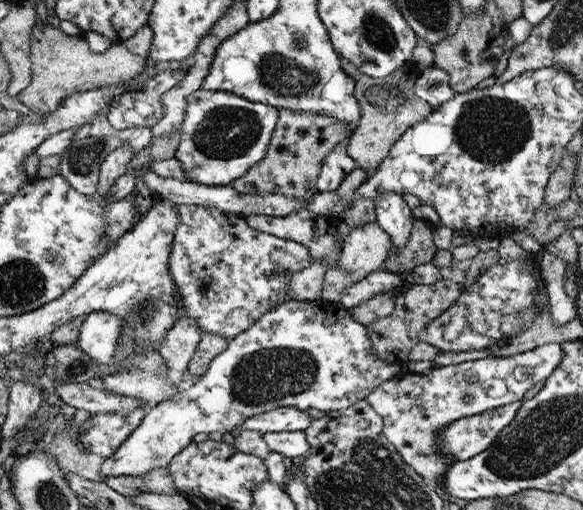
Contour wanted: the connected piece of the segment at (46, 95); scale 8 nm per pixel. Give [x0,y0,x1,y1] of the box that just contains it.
[20,21,150,115]

